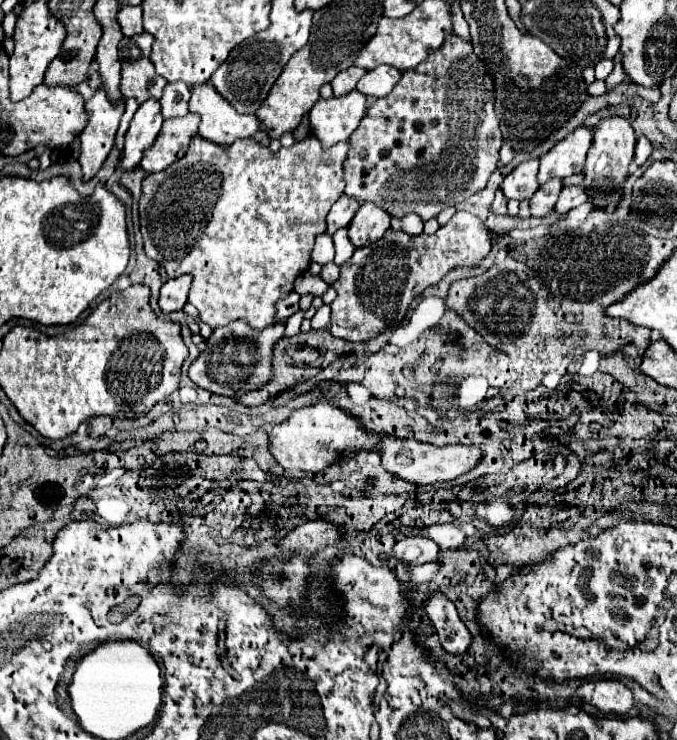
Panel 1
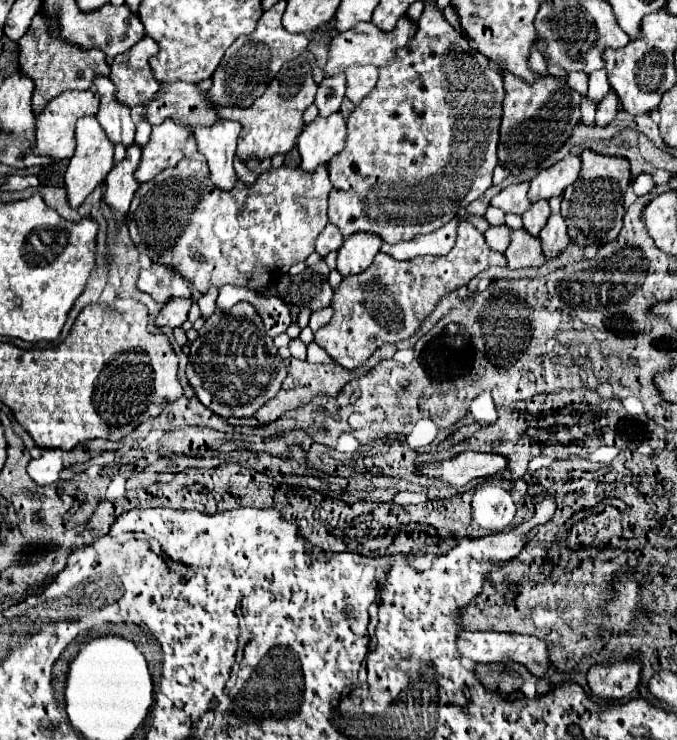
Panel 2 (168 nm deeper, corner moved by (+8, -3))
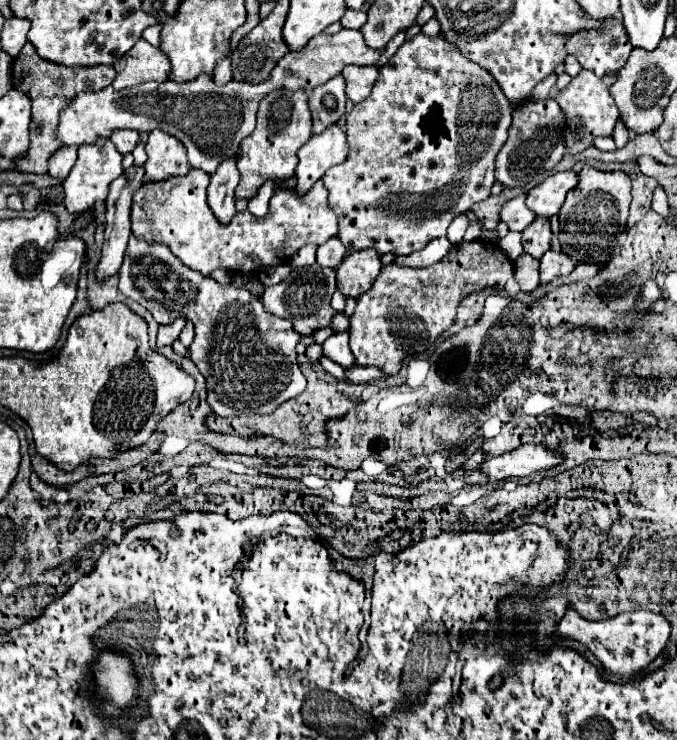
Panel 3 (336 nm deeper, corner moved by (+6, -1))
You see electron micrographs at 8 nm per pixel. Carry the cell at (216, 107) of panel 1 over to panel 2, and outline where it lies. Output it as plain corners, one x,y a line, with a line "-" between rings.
218,118
212,126
194,126
192,130
198,144
198,152
204,154
208,160
212,182
222,190
234,186
232,158
240,132
240,122
224,118

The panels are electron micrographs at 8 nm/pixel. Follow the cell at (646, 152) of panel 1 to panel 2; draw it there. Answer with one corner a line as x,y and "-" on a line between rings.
638,174
638,176
632,180
630,186
632,186
632,190
634,190
636,196
642,196
642,194
646,194
646,192
652,190
654,180
652,180
650,174

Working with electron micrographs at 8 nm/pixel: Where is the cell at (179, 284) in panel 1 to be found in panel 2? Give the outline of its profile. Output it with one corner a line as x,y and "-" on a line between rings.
170,298
158,312
156,326
170,326
170,328
182,326
188,318
192,304
194,304
192,298

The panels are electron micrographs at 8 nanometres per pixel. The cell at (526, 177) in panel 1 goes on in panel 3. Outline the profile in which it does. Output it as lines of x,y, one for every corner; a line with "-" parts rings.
518,196
504,204
500,218
502,218
502,222
508,224
508,228
512,232
522,232
526,226
530,226
536,220
536,214
532,214
532,210
528,210
528,206
524,204
524,196

